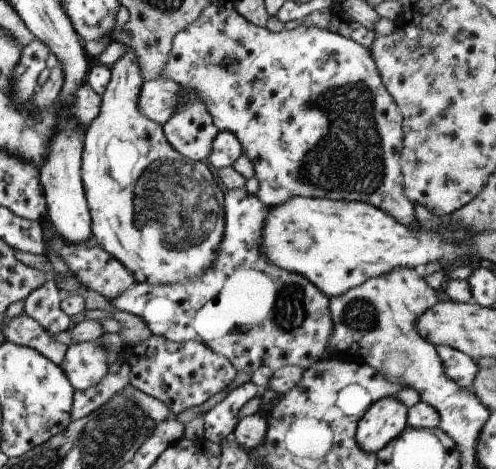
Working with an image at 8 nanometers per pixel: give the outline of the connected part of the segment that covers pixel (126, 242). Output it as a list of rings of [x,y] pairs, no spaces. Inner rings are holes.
[[[128,49],[122,58],[119,58],[111,70],[111,79],[107,89],[101,96],[101,109],[98,116],[89,124],[84,139],[82,151],[81,177],[83,189],[87,198],[87,205],[91,214],[92,240],[102,247],[110,256],[113,256],[120,264],[123,264],[128,272],[133,276],[133,280],[138,283],[148,283],[151,285],[173,285],[200,279],[203,273],[213,266],[217,259],[218,249],[221,247],[225,229],[224,199],[225,194],[218,186],[216,179],[210,176],[210,170],[206,164],[187,159],[170,146],[164,136],[163,125],[152,122],[146,118],[139,109],[139,94],[143,85],[143,76],[139,67],[136,53],[133,49]]]

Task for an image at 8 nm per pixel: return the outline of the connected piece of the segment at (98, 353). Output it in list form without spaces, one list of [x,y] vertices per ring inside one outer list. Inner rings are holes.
[[[103,336],[95,341],[69,345],[60,367],[76,391],[98,384],[109,367]]]

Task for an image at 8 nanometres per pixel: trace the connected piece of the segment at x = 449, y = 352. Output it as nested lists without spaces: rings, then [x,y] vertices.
[[[436,345],[435,349],[441,358],[445,375],[460,388],[472,391],[476,375],[479,373],[476,360],[446,345]]]

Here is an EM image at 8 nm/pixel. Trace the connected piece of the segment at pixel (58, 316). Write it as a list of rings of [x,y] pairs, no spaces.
[[[46,281],[23,300],[24,313],[51,335],[70,330],[71,316],[61,307],[62,294],[54,281]]]

